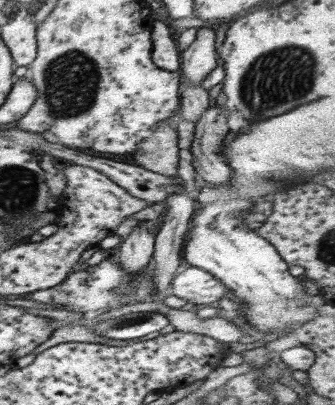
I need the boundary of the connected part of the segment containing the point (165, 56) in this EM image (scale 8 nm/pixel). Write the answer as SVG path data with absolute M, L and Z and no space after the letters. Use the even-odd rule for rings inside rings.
M153 21L151 26L151 61L162 70L179 70L179 52L174 47L166 22Z

